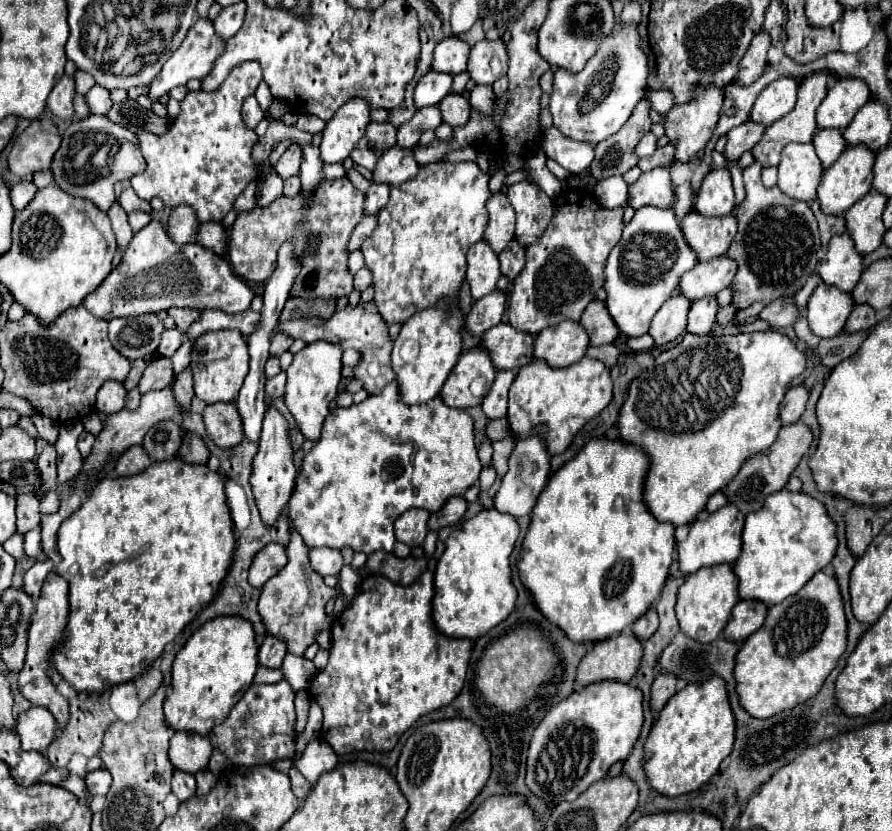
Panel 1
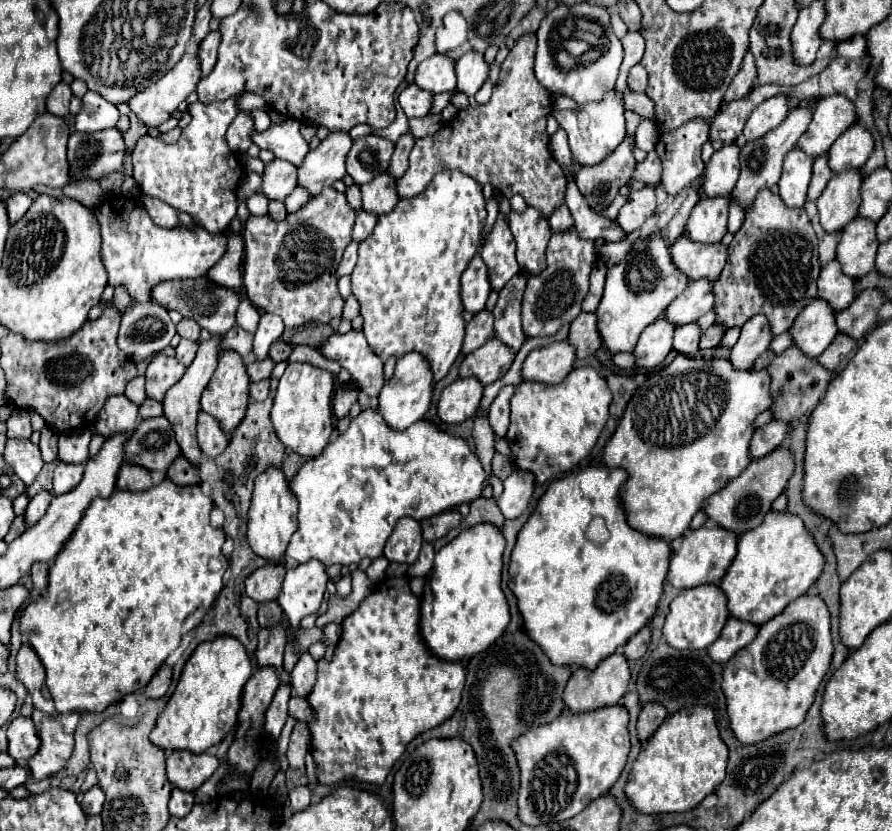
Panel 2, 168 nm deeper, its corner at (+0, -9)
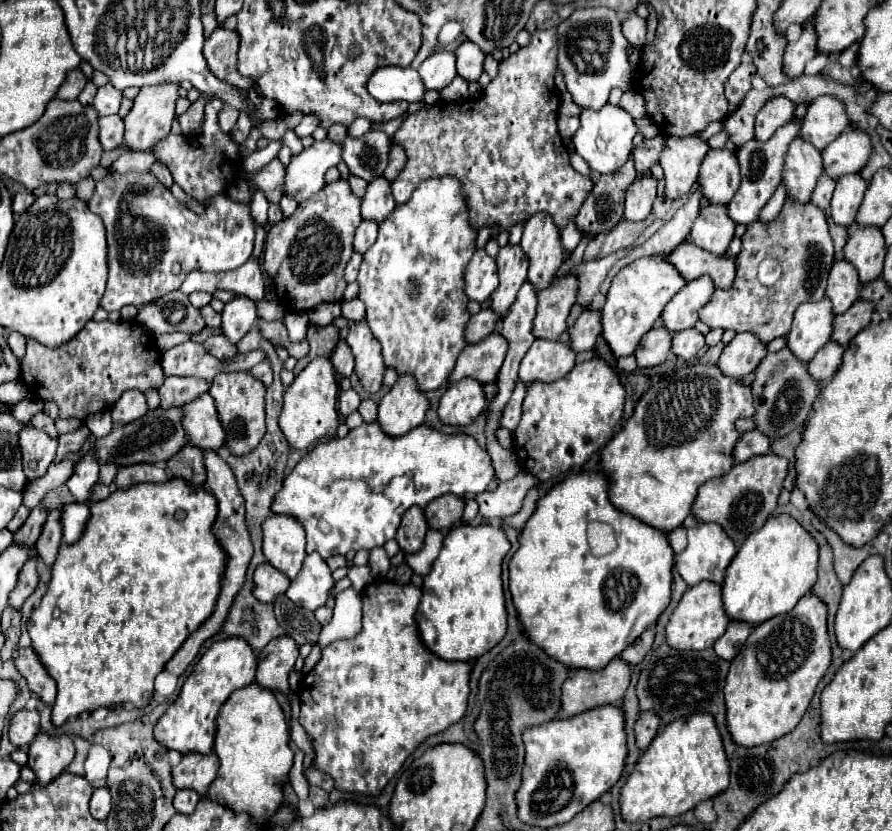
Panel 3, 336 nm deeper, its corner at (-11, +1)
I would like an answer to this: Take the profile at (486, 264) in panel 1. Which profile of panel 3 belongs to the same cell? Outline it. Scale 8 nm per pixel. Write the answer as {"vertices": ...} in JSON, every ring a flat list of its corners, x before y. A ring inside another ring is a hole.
{"vertices":[[476,250,466,272,464,272,464,290,470,300,484,302,498,286,496,262,484,252]]}

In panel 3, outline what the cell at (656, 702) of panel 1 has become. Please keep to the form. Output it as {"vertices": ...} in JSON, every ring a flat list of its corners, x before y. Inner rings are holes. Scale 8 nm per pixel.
{"vertices":[[640,714,636,720,636,744,640,750,646,750,648,744,652,742,652,738,656,736,660,728,660,718,656,718,656,714]]}

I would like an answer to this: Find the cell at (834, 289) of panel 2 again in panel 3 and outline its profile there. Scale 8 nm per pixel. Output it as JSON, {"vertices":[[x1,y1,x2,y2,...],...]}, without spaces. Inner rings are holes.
{"vertices":[[836,260,830,276,828,276,828,288,826,288,826,296,832,300,832,308,834,314,846,312,858,298,860,292,860,280,856,274,856,268,850,262]]}

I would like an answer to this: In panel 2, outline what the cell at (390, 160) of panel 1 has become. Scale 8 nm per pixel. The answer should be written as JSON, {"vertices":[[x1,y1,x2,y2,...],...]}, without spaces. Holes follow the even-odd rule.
{"vertices":[[381,174,377,176,377,180,361,186,361,194,361,210,377,216,391,212,393,206,399,202,399,196,395,192,395,180,389,174]]}

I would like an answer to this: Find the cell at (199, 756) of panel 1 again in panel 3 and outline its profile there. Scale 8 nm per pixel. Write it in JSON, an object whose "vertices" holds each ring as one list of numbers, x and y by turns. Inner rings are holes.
{"vertices":[[184,754,182,762,172,768,172,778,176,788,192,788,200,796,204,796,204,790,214,782,218,770,216,754]]}

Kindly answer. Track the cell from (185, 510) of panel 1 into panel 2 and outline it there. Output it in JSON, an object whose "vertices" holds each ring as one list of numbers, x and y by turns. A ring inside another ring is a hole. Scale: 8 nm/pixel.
{"vertices":[[165,478,159,486,153,486,145,492,125,492,115,490,109,498,97,498,87,508,79,528,71,536,71,540,65,544,65,548,55,558,53,566,49,568,49,584,47,592,41,594,37,600,29,602,19,616,19,630,29,632,29,644,39,656,45,674,47,674,47,688,51,692,51,698,55,702,55,710,59,714,67,712,103,712,107,706,121,702,127,694,143,690,151,676,159,670,159,666,167,660,167,656,179,646,181,636,195,628,197,622,201,622,205,614,205,606,215,600,223,588,223,574,229,568,229,562,221,554,221,546,225,542,223,530,215,530,209,524,209,512,213,508,213,500,201,492,199,486,177,486,169,478]]}

